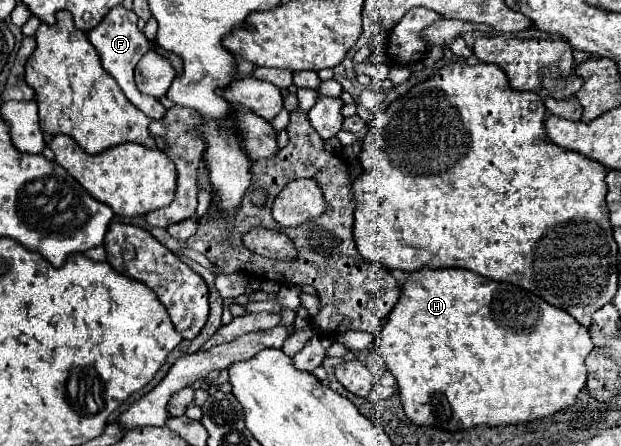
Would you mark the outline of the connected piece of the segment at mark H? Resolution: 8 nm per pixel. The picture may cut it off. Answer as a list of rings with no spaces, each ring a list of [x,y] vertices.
[[[421,268],[417,272],[411,272],[409,278],[405,280],[405,284],[401,286],[401,296],[399,296],[397,304],[393,306],[393,310],[389,312],[389,320],[387,320],[387,324],[383,326],[383,330],[376,338],[376,343],[381,360],[385,362],[387,370],[397,380],[401,404],[403,404],[403,410],[405,410],[407,418],[413,424],[437,426],[441,430],[467,430],[467,428],[481,426],[481,424],[499,426],[499,424],[529,422],[529,420],[545,418],[545,416],[553,414],[555,410],[567,408],[569,404],[575,402],[579,390],[586,385],[585,358],[593,350],[589,330],[585,326],[581,326],[565,310],[559,310],[559,308],[547,304],[545,300],[541,300],[533,292],[527,292],[527,290],[523,290],[519,286],[513,286],[513,284],[507,286],[507,284],[501,284],[501,282],[493,282],[489,278],[483,278],[483,276],[479,276],[479,274],[471,272],[471,270],[463,270],[463,268],[439,268],[439,270]]]

